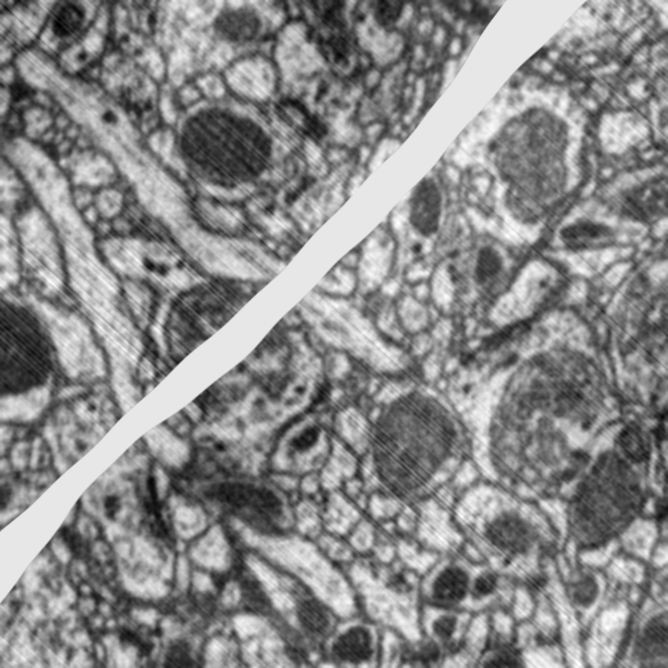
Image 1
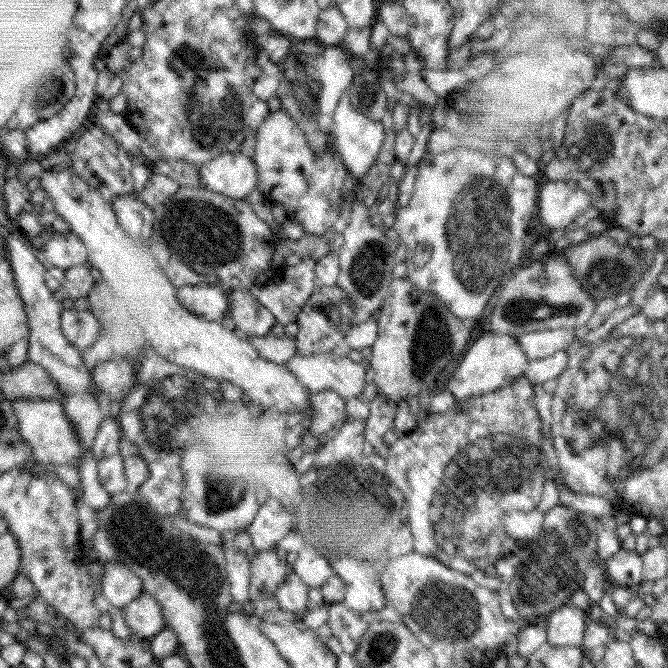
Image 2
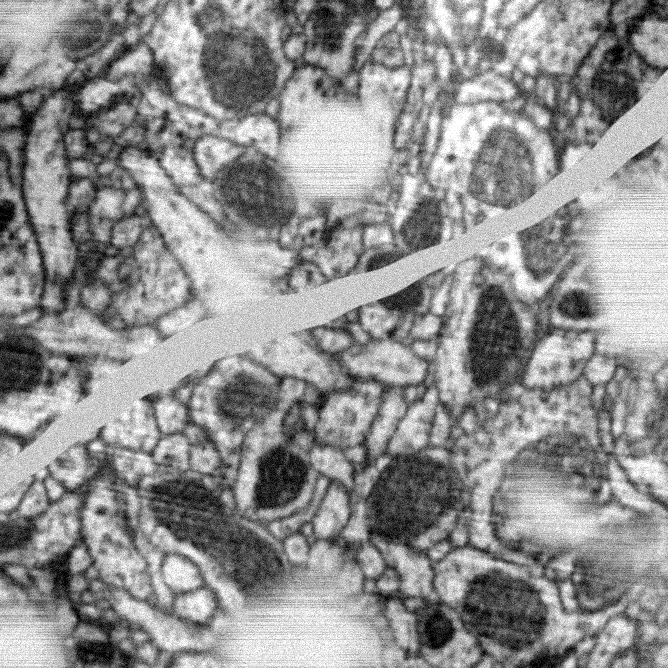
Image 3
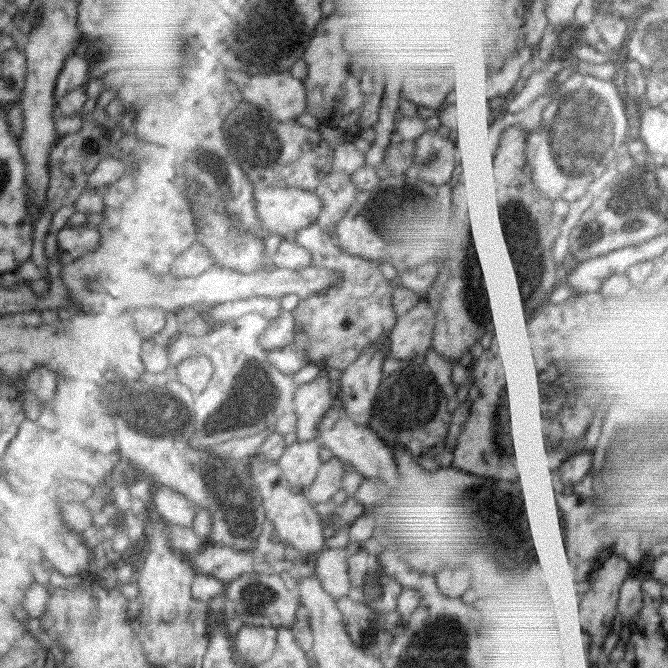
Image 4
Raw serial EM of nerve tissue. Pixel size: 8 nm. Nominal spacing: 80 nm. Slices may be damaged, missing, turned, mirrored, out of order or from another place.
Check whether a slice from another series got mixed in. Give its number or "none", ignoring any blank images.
none

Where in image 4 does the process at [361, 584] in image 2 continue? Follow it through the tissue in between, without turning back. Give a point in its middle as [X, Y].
[353, 443]

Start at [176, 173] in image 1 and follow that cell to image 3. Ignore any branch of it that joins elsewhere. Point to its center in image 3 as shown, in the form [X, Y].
[179, 162]

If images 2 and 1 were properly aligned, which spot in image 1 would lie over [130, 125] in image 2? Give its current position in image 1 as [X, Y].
[151, 42]

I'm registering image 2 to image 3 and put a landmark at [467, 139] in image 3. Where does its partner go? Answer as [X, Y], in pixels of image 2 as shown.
[447, 187]

